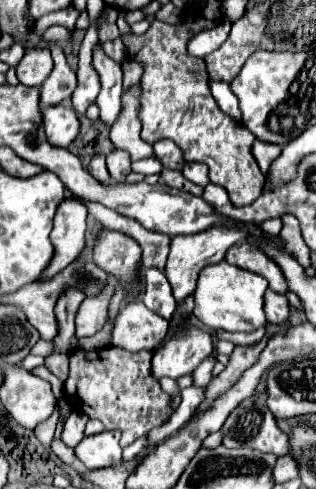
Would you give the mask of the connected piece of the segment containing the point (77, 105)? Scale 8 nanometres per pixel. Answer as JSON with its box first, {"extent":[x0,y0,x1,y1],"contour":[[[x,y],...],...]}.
{"extent":[72,16,106,114],"contour":[[[98,16],[98,20],[88,26],[86,30],[86,38],[82,42],[80,54],[78,54],[78,88],[72,94],[72,108],[78,114],[86,114],[86,108],[90,104],[94,104],[98,92],[100,92],[100,80],[98,74],[92,68],[92,48],[98,40],[98,24],[106,22],[104,16]]]}

